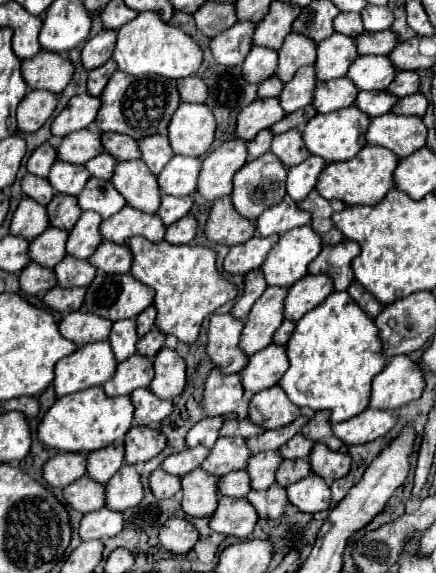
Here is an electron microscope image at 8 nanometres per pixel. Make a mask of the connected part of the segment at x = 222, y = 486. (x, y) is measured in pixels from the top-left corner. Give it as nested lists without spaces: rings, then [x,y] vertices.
[[[232,471],[226,473],[226,477],[218,479],[218,493],[228,497],[246,497],[250,491],[250,479],[246,477],[246,471]]]

